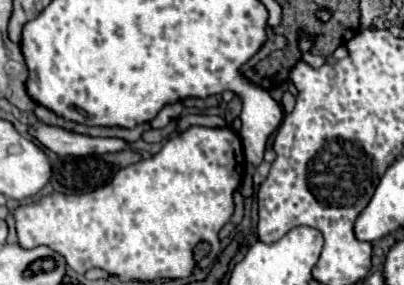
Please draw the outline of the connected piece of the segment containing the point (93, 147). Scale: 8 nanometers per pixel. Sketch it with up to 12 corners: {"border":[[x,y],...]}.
{"border":[[38,122],[30,136],[60,156],[108,154],[122,138],[92,138]]}

